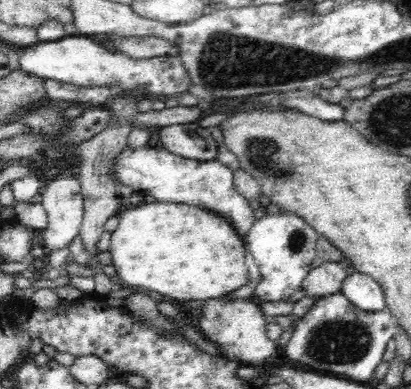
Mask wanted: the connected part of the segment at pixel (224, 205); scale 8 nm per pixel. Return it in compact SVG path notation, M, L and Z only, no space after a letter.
M126 145L112 165L112 174L120 186L130 185L133 191L148 191L156 201L186 203L220 212L237 228L237 234L244 240L256 220L249 201L236 191L233 172L217 160L198 161L174 155L166 148L144 145L136 149Z

